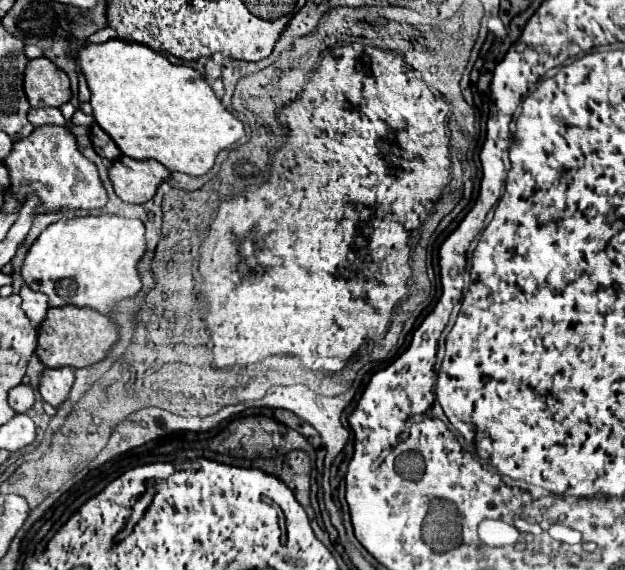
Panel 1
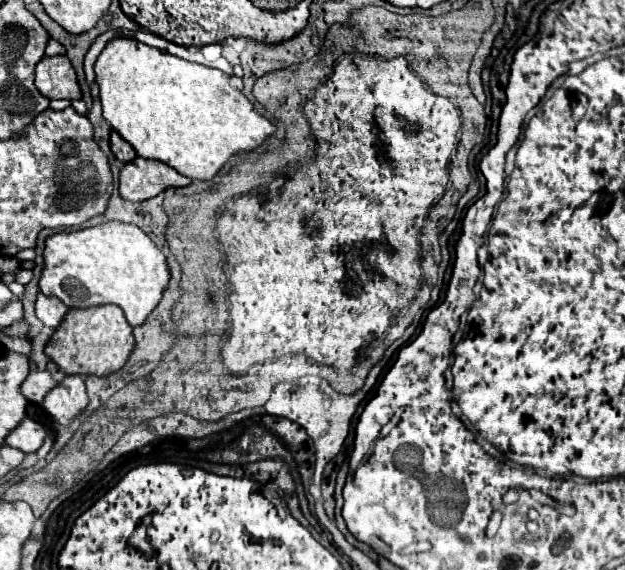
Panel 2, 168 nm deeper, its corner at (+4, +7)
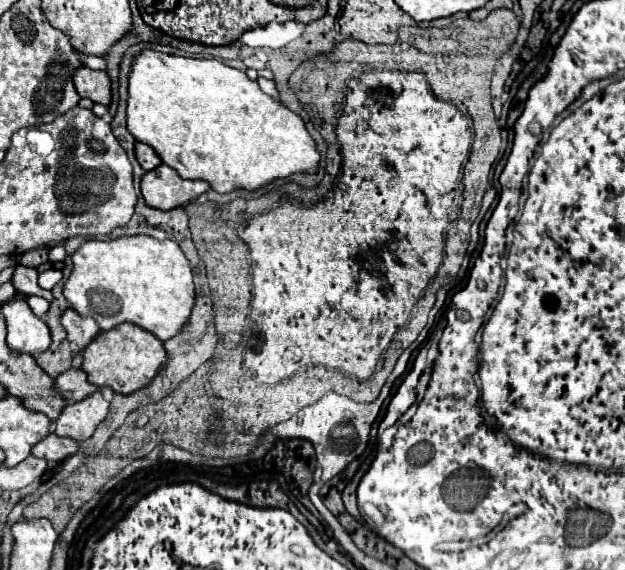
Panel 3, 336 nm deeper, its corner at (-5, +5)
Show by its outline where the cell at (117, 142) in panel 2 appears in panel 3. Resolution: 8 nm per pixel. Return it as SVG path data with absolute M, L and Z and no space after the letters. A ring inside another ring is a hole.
M136 142L136 160L138 160L138 164L148 172L148 170L154 170L162 160L158 158L158 154L150 148L150 146L146 146L146 144L142 144L142 142Z

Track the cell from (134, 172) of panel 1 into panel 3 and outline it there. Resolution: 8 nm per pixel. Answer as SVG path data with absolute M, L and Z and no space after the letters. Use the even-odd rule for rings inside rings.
M166 164L146 172L140 180L140 190L148 206L170 210L182 206L210 188L204 180L182 180L178 172Z

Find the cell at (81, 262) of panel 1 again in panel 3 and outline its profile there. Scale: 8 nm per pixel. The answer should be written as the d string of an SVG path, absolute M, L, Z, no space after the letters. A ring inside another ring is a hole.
M138 234L114 240L88 240L80 244L80 248L72 254L72 272L64 284L64 296L78 314L94 318L102 330L110 330L122 322L134 322L136 326L152 332L156 338L168 340L188 322L194 306L194 282L190 264L174 240L158 240Z

